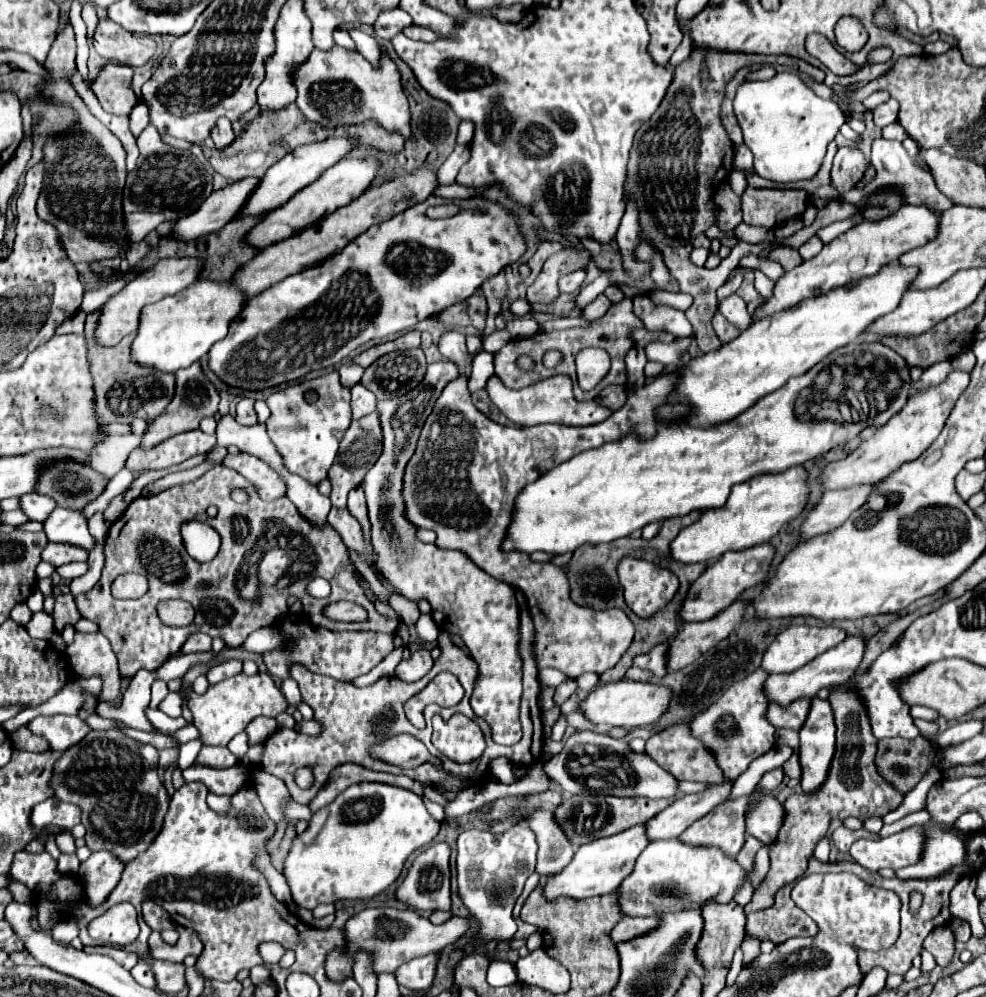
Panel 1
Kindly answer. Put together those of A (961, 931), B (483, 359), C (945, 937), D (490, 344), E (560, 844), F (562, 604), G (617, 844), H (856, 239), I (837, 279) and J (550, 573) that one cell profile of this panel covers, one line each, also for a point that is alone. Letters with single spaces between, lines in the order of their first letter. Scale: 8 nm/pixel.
A
B
C
D
E
F J
G
H I

